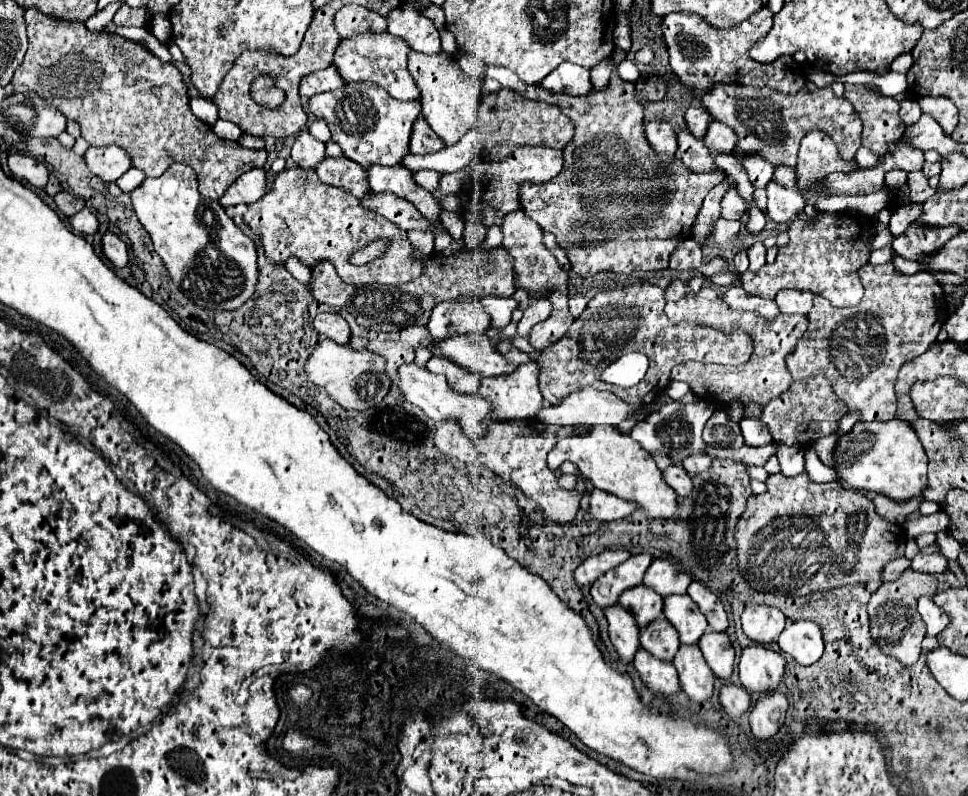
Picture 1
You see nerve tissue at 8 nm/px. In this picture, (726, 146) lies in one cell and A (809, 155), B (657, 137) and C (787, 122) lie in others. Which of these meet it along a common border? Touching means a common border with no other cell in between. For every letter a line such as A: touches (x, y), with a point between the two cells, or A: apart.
A: apart
B: apart
C: touches (731, 128)

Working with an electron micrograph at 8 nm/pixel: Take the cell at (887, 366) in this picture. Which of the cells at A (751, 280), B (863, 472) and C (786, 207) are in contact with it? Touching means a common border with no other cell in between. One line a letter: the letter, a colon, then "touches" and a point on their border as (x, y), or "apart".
A: touches (846, 306)
B: touches (877, 420)
C: apart

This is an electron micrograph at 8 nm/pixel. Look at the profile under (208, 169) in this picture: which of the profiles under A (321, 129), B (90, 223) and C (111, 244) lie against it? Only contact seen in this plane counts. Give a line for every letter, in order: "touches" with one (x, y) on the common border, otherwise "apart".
A: apart
B: apart
C: apart

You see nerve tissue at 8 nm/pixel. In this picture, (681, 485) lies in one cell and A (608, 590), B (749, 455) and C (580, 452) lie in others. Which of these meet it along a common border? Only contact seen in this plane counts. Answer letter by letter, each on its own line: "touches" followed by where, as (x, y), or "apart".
A: apart
B: apart
C: touches (670, 486)

